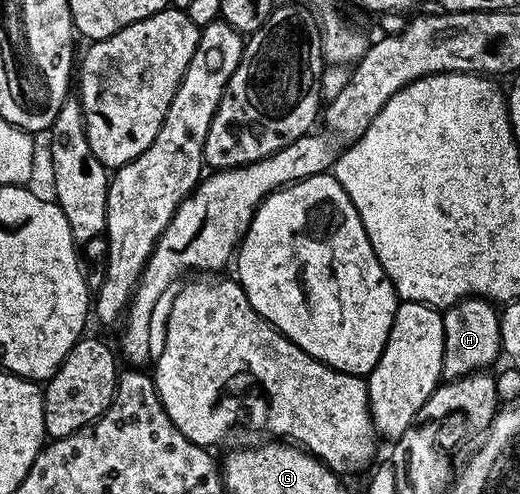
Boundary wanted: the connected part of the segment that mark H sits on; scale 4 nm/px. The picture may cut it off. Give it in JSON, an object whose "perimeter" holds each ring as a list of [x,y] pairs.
{"perimeter":[[[482,298],[459,300],[442,313],[444,322],[444,362],[442,379],[450,382],[482,373],[501,356],[499,312],[492,301]]]}

